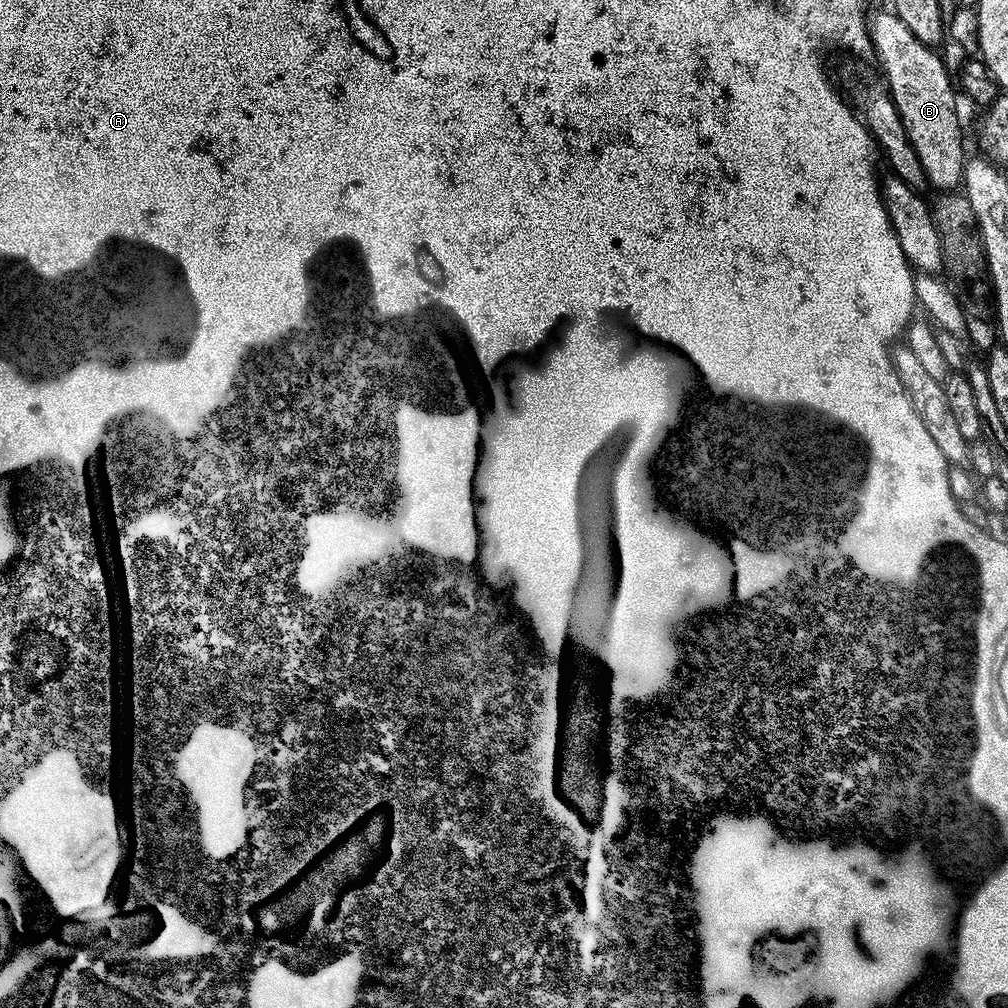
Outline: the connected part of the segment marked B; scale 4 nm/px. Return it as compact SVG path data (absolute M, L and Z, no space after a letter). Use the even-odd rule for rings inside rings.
M895 11L872 12L870 16L871 51L876 52L875 63L888 85L888 93L892 95L894 106L906 126L906 134L914 146L914 154L918 154L918 162L922 162L922 170L926 174L929 185L936 190L956 190L961 187L964 178L964 132L960 129L960 116L956 113L956 92L954 80L950 77L950 69L944 65L941 53L929 45L918 42L914 34L896 16Z

